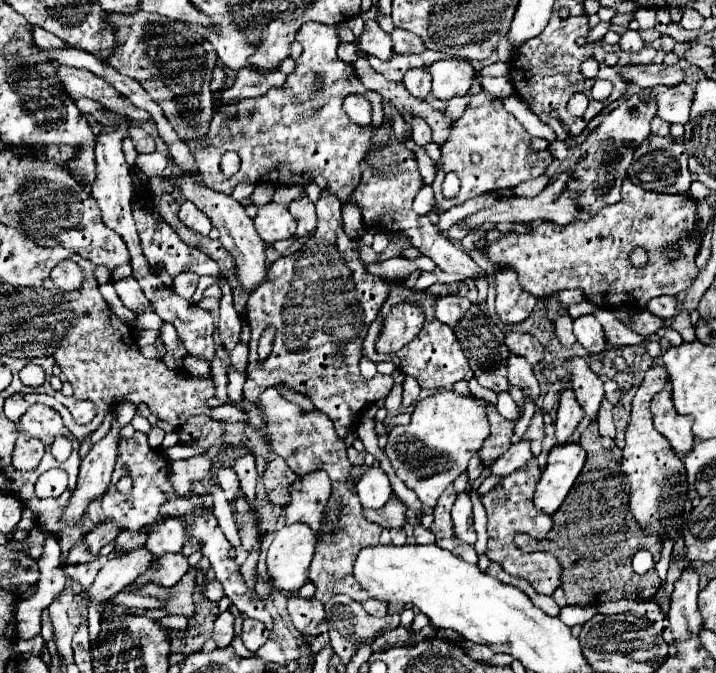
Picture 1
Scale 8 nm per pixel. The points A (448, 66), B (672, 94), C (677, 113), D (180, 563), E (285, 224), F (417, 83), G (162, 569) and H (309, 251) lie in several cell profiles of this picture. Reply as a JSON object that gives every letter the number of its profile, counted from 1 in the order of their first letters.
{"A":1,"B":2,"C":2,"D":3,"E":4,"F":5,"G":3,"H":6}

